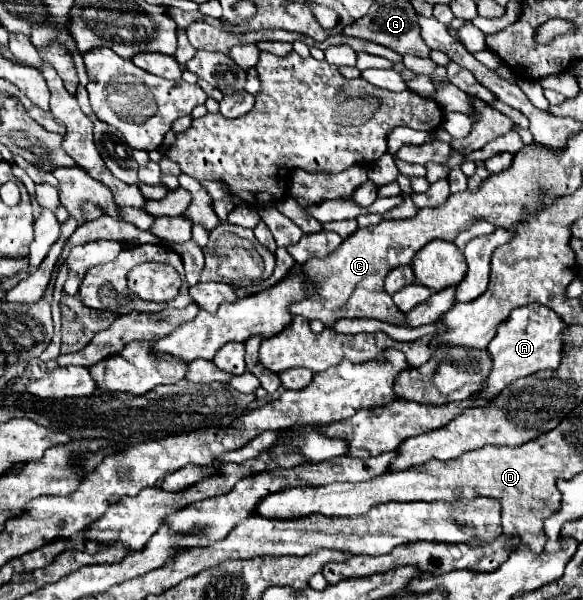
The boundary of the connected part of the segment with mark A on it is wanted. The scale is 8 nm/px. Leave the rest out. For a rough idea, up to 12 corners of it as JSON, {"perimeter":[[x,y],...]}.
{"perimeter":[[543,304],[515,308],[489,342],[495,398],[555,370],[567,324]]}

